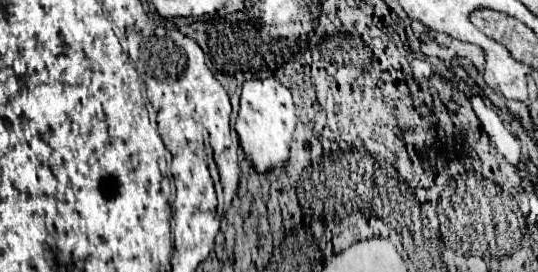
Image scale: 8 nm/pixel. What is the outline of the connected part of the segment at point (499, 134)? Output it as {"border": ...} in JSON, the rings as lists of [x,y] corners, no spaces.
{"border":[[[472,97],[472,109],[478,115],[478,119],[484,125],[484,131],[488,133],[490,141],[496,145],[496,149],[508,159],[510,165],[518,165],[520,163],[520,143],[518,139],[504,127],[504,123],[500,121],[500,117],[496,115],[496,111],[492,111],[482,97]]]}

